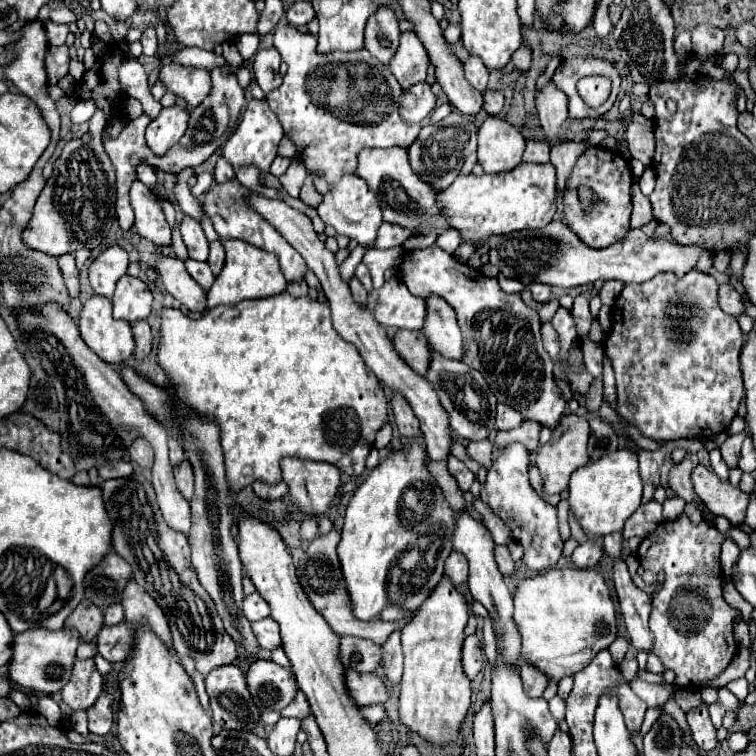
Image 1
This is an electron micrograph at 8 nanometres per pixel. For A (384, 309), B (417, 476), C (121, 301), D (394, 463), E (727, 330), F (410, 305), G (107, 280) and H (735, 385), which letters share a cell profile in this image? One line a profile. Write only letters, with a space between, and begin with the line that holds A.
A F
B D
C
E H
G

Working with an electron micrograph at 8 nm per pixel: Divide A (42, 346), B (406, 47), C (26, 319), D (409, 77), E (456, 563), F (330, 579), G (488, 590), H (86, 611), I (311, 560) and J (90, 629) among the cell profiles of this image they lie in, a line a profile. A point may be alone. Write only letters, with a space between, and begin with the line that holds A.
A C
B D
E
F I
G
H J

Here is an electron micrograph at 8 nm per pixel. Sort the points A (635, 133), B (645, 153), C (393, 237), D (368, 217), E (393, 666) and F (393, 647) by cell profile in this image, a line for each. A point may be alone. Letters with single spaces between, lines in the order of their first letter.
A B
C
D
E F

